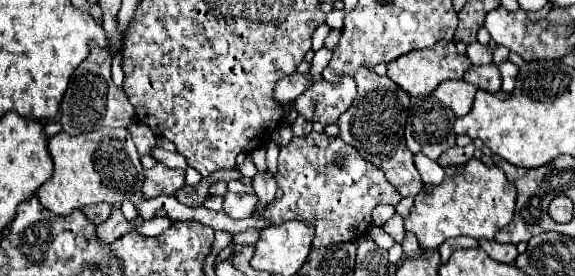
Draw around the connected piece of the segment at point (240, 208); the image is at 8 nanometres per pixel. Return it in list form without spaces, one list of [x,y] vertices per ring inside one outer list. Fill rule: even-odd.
[[[228,192],[225,195],[225,201],[223,201],[223,211],[231,219],[247,219],[255,213],[255,205],[257,205],[257,195],[255,193],[238,195]]]

